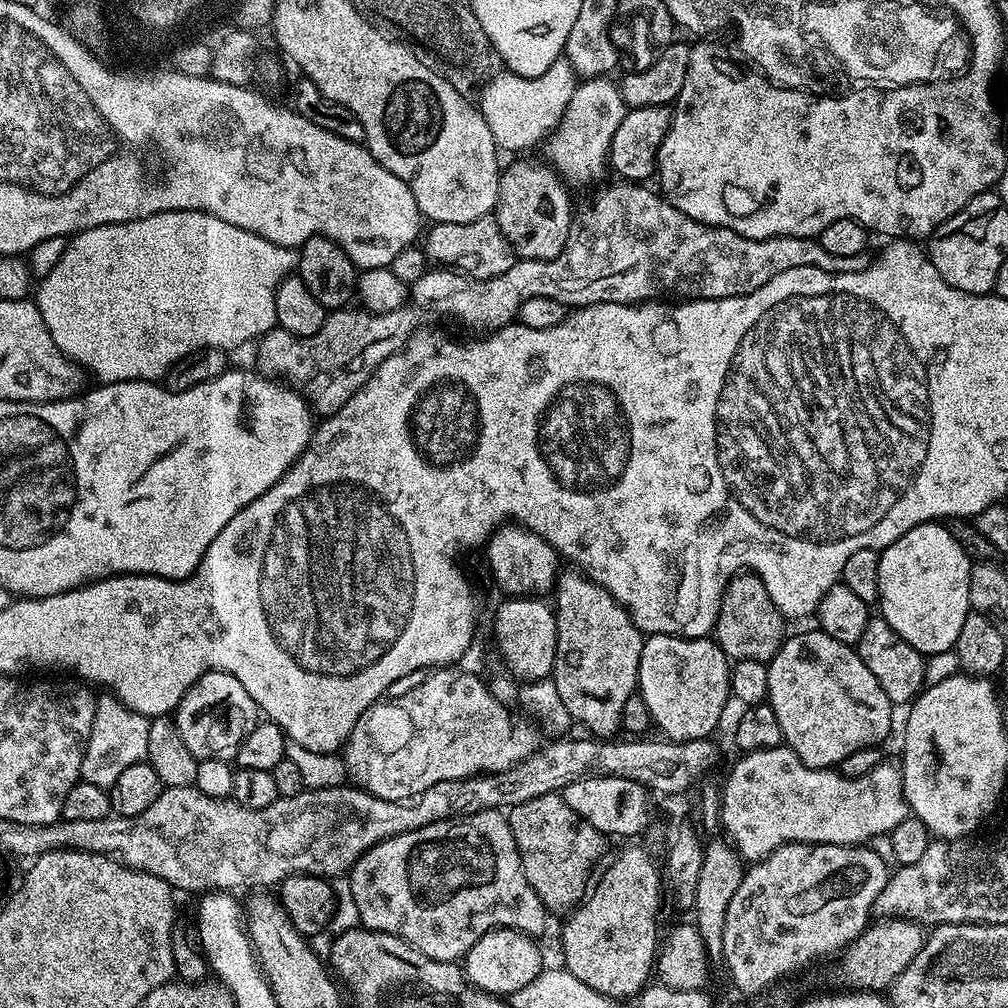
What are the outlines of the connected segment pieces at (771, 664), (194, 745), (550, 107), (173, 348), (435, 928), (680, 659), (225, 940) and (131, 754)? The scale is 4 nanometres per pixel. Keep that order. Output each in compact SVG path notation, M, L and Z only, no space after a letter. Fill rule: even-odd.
M813 630L789 635L771 660L767 661L768 695L766 702L778 714L778 726L782 726L783 743L806 766L827 768L839 765L848 755L860 748L879 745L880 739L892 728L894 706L886 698L886 690L870 674L866 662L851 644L838 642L830 634Z
M207 672L180 699L174 713L178 734L197 760L235 761L240 744L254 730L258 722L258 709L254 698L246 694L246 686L225 672Z
M559 59L554 62L554 65L550 66L550 69L546 71L545 74L542 75L536 75L534 78L526 78L525 76L520 75L514 75L510 71L503 71L500 73L497 73L495 76L493 76L490 83L484 85L484 87L481 89L480 95L480 104L478 103L478 110L483 114L484 121L486 124L490 127L490 134L494 138L496 142L497 149L500 149L501 151L508 151L508 152L516 152L512 154L518 154L521 152L518 152L520 150L524 150L532 145L534 145L536 142L544 139L545 140L557 129L557 127L560 125L561 119L563 119L565 110L569 105L570 100L573 97L573 94L576 90L576 86L578 83L578 77L576 73L574 72L571 64L566 59Z
M166 212L158 213L153 216L147 216L141 220L127 220L125 224L107 224L106 226L98 226L97 228L91 228L85 232L75 233L67 241L67 248L65 253L62 254L61 261L58 262L56 266L46 276L44 279L39 281L38 287L34 292L34 303L36 303L40 308L40 313L42 318L46 322L46 326L50 330L50 338L54 338L54 342L58 346L58 350L63 356L67 356L72 362L75 362L81 369L89 368L94 375L97 376L97 381L107 382L110 384L117 384L118 382L126 382L127 380L151 380L153 382L159 381L166 373L170 370L170 366L174 366L174 362L178 362L186 354L191 352L197 352L200 348L219 348L221 350L229 350L228 348L236 348L239 344L251 345L253 342L259 341L261 336L264 336L272 328L277 327L276 322L276 307L274 306L274 298L276 297L276 288L280 284L280 281L284 279L285 276L289 275L299 265L300 254L295 248L283 248L278 246L274 242L270 242L266 238L262 238L258 234L253 232L247 232L242 230L238 226L230 226L230 222L222 222L222 218L217 216L211 216L208 212Z
M499 808L482 810L470 817L472 840L464 836L460 822L439 820L433 824L391 836L366 850L350 869L347 877L353 892L360 924L375 932L385 932L405 940L431 960L459 961L488 932L512 928L523 936L540 938L550 919L544 904L534 894L522 870L522 858L514 842L507 815Z
M649 635L645 639L642 646L642 658L640 659L640 683L638 685L638 694L646 702L648 712L652 716L652 723L658 729L660 727L659 735L669 740L703 740L711 737L712 731L720 724L720 715L724 712L724 707L730 703L730 691L729 691L729 671L730 660L729 657L724 655L720 645L716 643L712 638L701 638L698 640L687 640L684 636L653 636Z
M212 890L201 895L199 897L200 909L196 912L196 932L200 935L199 951L207 961L214 976L216 972L217 978L215 977L215 979L223 985L229 996L242 1002L242 1000L248 1000L252 996L252 992L248 988L261 987L263 989L266 980L262 975L260 964L252 961L254 949L252 938L245 928L246 916L242 908L240 912L240 904L232 896L235 895L224 890Z
M115 694L104 695L108 696L96 696L94 726L90 730L90 738L82 758L80 778L86 783L111 790L126 766L147 761L146 742L150 738L150 726L149 717L132 712Z

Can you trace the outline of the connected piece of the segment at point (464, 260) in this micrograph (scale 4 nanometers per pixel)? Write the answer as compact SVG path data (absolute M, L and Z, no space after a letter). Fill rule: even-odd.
M489 214L465 224L433 223L431 227L428 237L427 232L423 237L425 240L422 240L422 247L433 265L463 272L473 280L485 280L491 276L506 274L506 270L510 270L510 266L516 264L516 251L502 234L495 215Z

